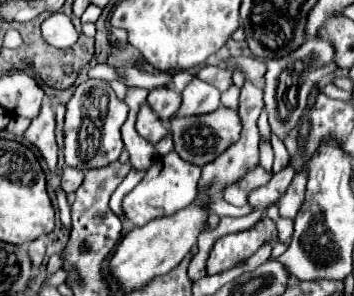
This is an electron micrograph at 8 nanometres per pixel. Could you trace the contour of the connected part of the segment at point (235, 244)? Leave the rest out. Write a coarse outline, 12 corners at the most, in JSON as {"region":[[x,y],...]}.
{"region":[[271,219],[217,239],[209,271],[231,269],[265,241],[277,241]]}

